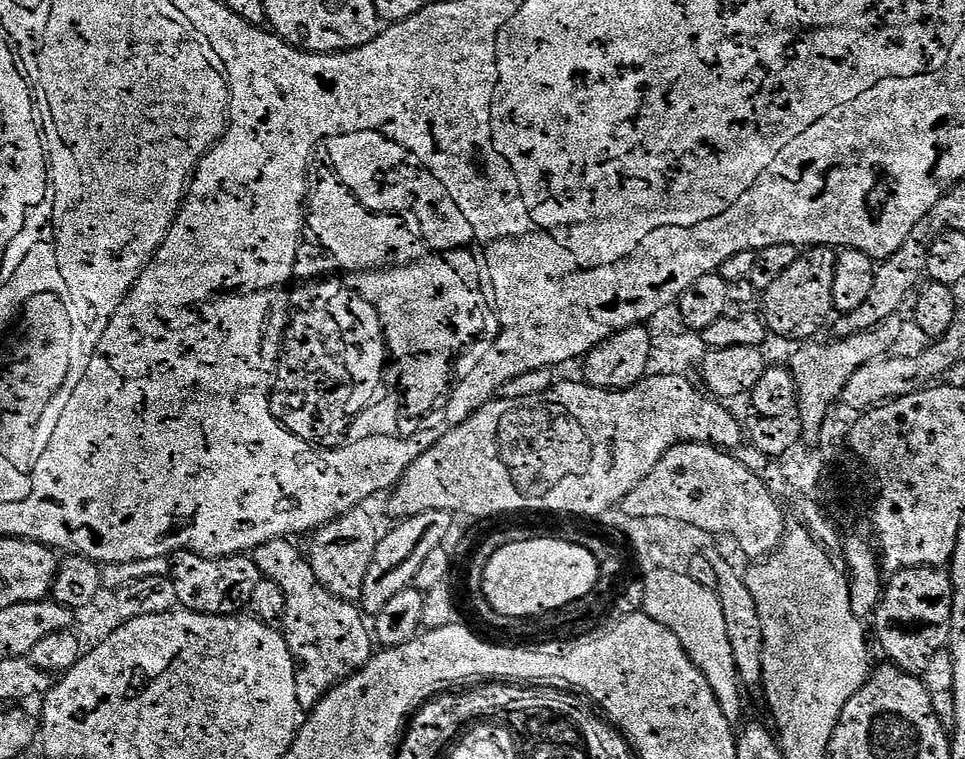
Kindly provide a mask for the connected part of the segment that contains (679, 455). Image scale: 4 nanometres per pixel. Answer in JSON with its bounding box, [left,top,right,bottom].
[622,444,786,558]

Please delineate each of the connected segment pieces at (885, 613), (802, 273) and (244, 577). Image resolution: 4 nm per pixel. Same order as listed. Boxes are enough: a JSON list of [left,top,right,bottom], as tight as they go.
[[870,567,941,674],[762,248,838,342],[170,552,262,616]]

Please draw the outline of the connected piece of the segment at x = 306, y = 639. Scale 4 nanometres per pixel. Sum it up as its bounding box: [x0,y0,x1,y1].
[270,548,374,710]

